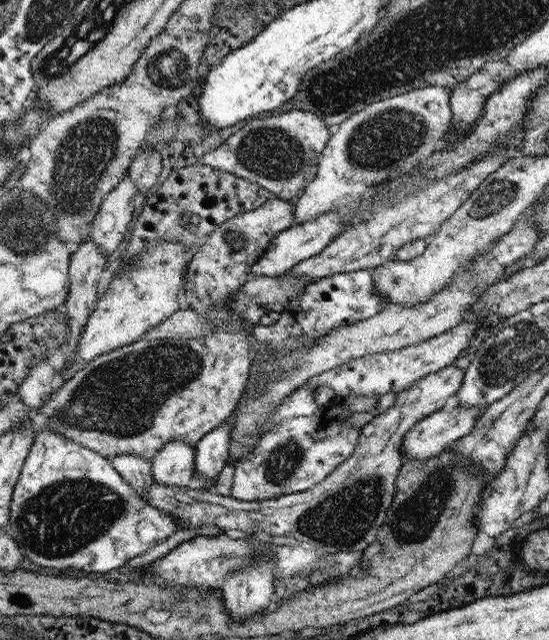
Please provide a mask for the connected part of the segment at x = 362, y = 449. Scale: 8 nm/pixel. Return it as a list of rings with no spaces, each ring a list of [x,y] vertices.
[[[452,364],[416,381],[410,388],[397,394],[390,408],[379,413],[362,428],[362,437],[351,457],[318,486],[300,494],[247,502],[232,496],[218,495],[213,491],[164,486],[155,481],[142,494],[152,507],[173,515],[181,529],[210,525],[221,533],[233,535],[292,537],[303,546],[329,554],[336,555],[341,551],[363,552],[376,539],[394,501],[395,481],[405,462],[401,450],[404,434],[413,429],[418,421],[444,406],[448,397],[456,395],[463,385],[464,375],[464,369]]]

